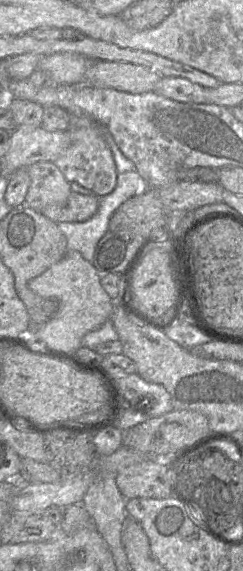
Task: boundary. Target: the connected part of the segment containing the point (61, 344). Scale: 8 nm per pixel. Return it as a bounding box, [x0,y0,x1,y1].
[28,250,114,355]

